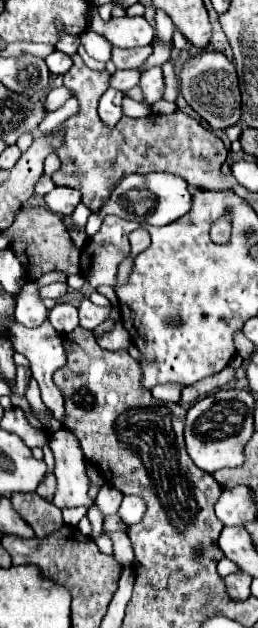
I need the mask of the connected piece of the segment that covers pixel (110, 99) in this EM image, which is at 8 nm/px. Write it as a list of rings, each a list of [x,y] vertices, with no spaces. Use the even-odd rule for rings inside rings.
[[[109,88],[109,90],[103,94],[101,102],[99,102],[99,116],[101,116],[101,120],[103,120],[107,126],[111,126],[111,128],[113,128],[113,126],[119,122],[119,118],[123,116],[123,112],[121,112],[121,98],[123,98],[123,94],[121,94],[119,90]]]

